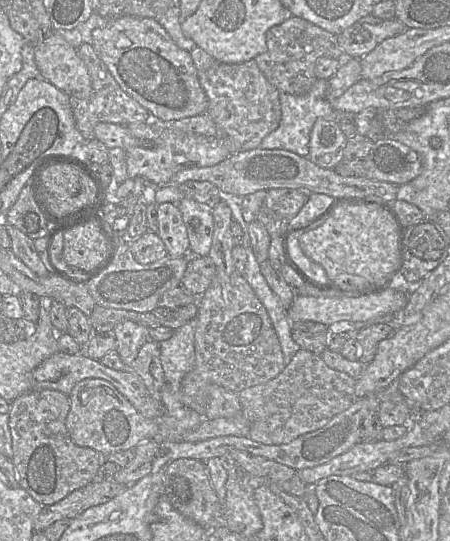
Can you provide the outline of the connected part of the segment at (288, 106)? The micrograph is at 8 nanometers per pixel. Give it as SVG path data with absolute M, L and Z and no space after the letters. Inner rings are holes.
M318 80L311 90L301 96L294 96L280 92L281 120L276 130L268 134L261 142L263 149L282 149L291 151L300 156L309 158L309 143L312 128L320 118L338 122L341 116L349 113L341 113L335 110L326 98L328 80Z

